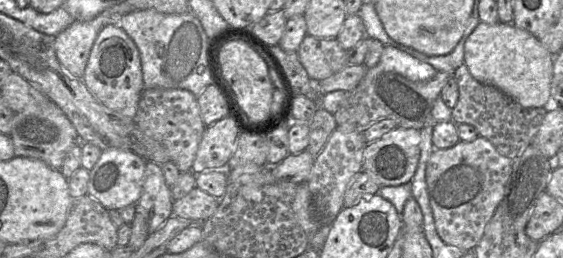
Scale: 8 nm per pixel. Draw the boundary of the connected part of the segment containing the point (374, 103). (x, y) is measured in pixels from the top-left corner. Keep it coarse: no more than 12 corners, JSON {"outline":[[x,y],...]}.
{"outline":[[367,69],[334,113],[342,131],[429,125],[453,73],[414,82]]}

